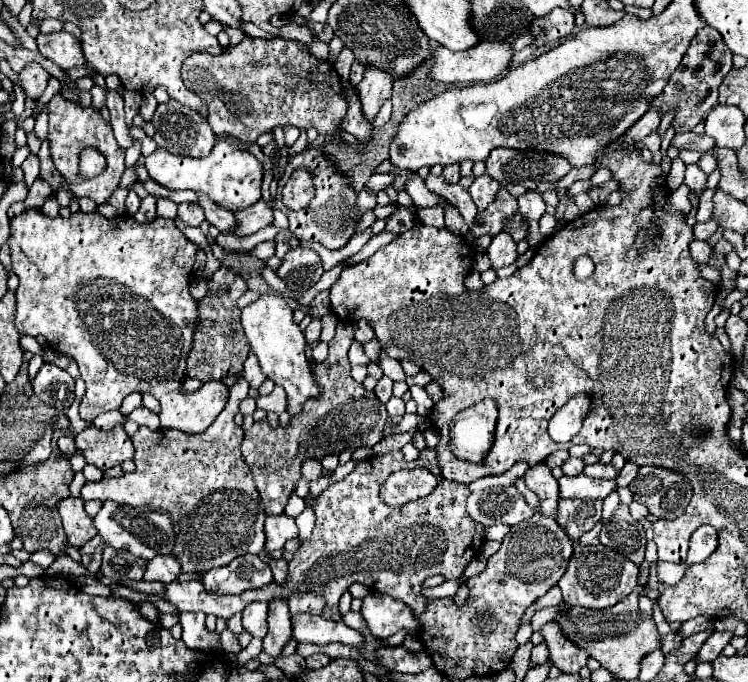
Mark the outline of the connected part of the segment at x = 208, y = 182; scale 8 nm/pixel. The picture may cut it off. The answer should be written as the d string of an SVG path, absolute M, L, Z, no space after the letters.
M217 143L211 149L211 155L193 159L193 157L181 157L173 155L165 149L155 149L147 159L145 167L153 181L157 181L163 187L169 189L193 189L203 191L213 199L217 205L237 211L245 209L261 199L261 181L263 181L263 165L257 161L255 155L249 155L247 151L233 149L231 143Z

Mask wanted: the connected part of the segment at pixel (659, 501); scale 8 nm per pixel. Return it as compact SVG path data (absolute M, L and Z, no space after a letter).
M639 467L637 477L629 483L633 499L649 509L649 515L659 519L675 519L685 513L691 499L689 481L675 471L661 467Z

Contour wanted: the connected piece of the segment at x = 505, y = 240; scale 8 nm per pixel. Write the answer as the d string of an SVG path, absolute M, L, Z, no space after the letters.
M499 233L497 237L493 237L487 255L493 263L493 269L511 265L517 259L517 251L515 251L515 241L507 235L507 233Z

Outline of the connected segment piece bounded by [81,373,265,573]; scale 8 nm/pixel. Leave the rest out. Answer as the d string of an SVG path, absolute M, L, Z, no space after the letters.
M239 373L237 383L229 389L229 403L203 433L189 435L179 429L151 431L139 427L131 437L135 447L135 471L111 479L103 477L97 483L87 481L81 489L81 497L85 501L113 499L137 509L169 513L173 525L177 525L177 549L173 549L171 555L181 561L183 573L207 573L209 569L231 563L235 557L259 553L265 545L265 509L239 449L243 429L233 421L247 391L249 385L243 373Z

